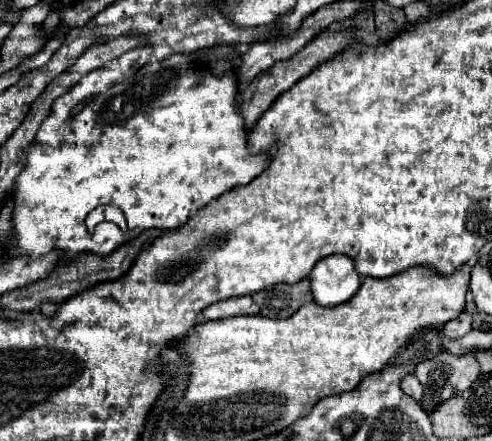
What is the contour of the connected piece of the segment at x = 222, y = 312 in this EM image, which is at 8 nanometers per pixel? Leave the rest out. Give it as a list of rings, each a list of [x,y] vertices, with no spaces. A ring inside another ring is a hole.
[[[231,297],[209,305],[201,315],[213,321],[213,319],[225,319],[235,315],[257,315],[257,313],[259,313],[259,307],[253,303],[251,297]]]

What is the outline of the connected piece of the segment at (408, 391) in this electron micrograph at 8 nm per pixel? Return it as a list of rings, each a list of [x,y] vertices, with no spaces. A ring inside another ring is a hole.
[[[405,375],[405,377],[401,379],[401,391],[403,391],[405,395],[413,397],[413,399],[421,399],[421,397],[423,397],[423,387],[421,387],[421,383],[417,381],[415,375]]]

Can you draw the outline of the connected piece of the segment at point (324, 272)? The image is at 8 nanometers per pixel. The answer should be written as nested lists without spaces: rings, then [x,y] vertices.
[[[329,255],[321,259],[309,277],[315,303],[325,307],[345,303],[361,287],[355,263],[345,255]]]

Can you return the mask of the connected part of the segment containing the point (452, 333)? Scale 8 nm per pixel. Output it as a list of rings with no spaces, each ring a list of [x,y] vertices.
[[[463,311],[457,319],[453,319],[453,321],[449,321],[449,323],[443,325],[443,333],[445,333],[447,337],[453,337],[453,339],[455,339],[455,337],[461,337],[461,335],[465,335],[465,333],[471,331],[473,319],[475,319],[473,313]]]

